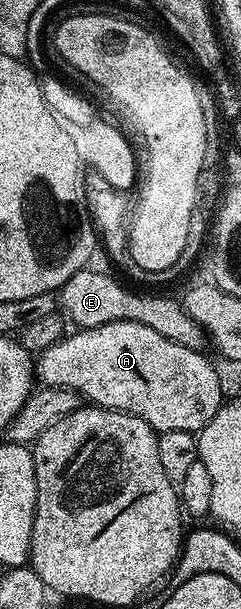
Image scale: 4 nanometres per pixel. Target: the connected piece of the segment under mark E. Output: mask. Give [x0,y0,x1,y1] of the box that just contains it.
[60,269,208,352]

